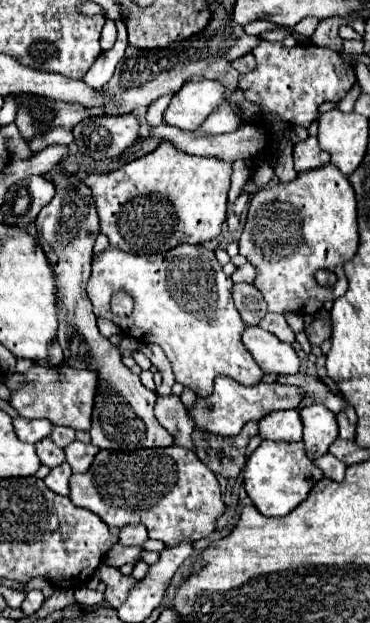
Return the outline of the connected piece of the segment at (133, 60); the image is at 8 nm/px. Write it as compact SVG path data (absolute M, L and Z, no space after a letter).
M212 19L202 33L196 33L184 43L176 43L166 49L128 47L126 55L116 65L116 73L104 89L112 89L112 93L116 93L120 101L124 101L124 109L120 109L120 115L130 113L138 107L148 107L152 101L166 93L176 93L194 75L220 81L230 95L238 87L238 71L232 69L232 61L246 53L252 53L252 49L260 41L260 37L248 35L244 27L236 25L236 21L232 19Z

